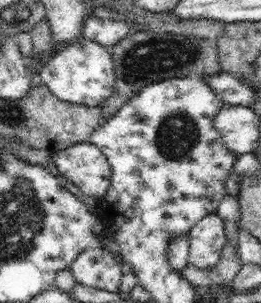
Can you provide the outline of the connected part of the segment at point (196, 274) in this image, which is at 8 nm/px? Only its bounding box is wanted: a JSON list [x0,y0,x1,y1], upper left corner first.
[182,243,243,287]

